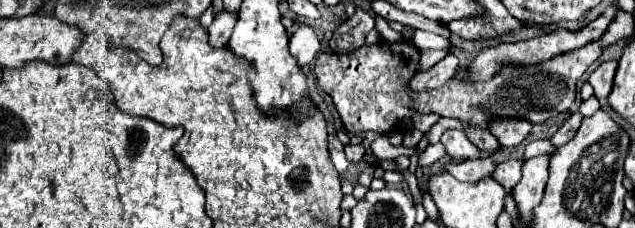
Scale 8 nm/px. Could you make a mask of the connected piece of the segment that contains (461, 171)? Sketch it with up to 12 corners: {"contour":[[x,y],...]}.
{"contour":[[496,161],[446,163],[444,171],[458,181],[480,181],[490,177]]}

